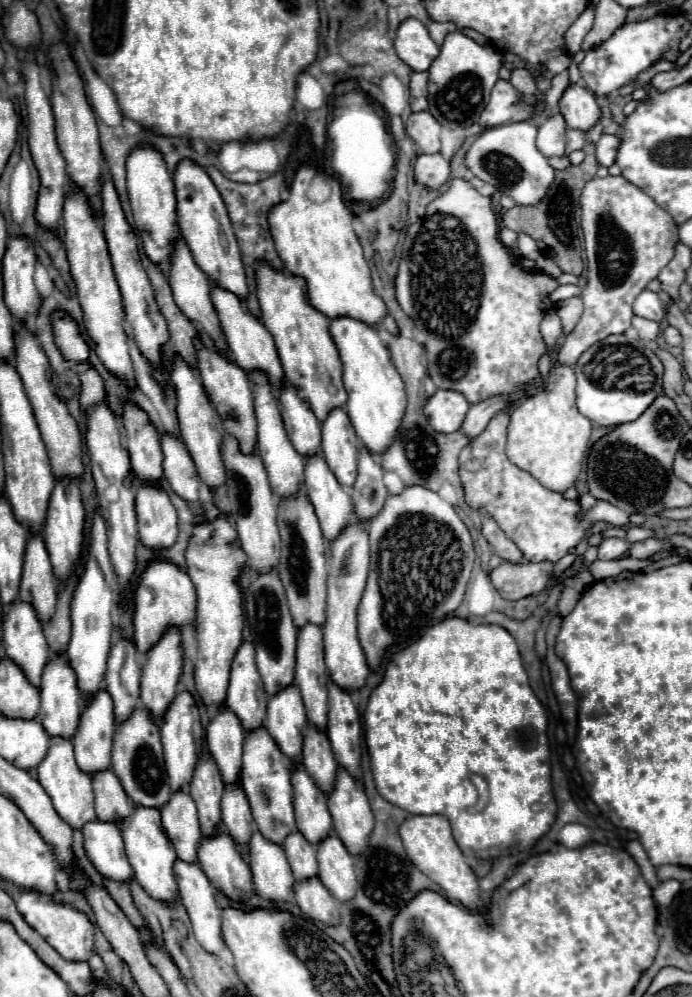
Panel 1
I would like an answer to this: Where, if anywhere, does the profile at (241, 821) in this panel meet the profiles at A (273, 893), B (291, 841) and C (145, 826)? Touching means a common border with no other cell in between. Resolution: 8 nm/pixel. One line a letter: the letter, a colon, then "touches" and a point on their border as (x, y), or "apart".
A: touches (248, 838)
B: apart
C: apart

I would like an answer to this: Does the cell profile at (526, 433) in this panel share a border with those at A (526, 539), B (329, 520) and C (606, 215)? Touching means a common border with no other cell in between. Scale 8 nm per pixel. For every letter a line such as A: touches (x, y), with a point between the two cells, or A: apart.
A: touches (521, 467)
B: apart
C: touches (564, 362)

